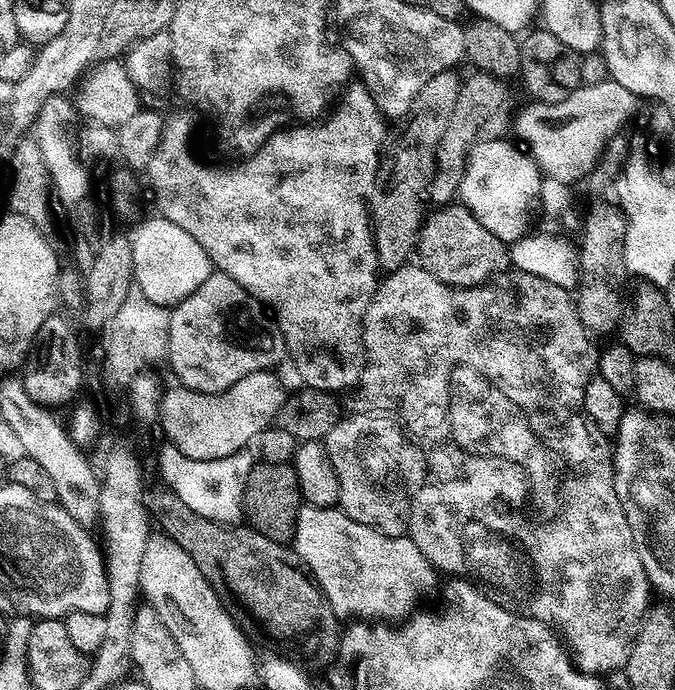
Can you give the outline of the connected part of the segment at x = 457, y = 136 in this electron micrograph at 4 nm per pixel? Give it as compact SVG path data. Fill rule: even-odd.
M474 72L461 83L457 99L454 106L454 113L450 114L449 125L442 134L442 139L435 152L436 170L428 183L427 197L437 203L437 207L445 207L455 201L458 195L458 188L464 176L465 165L471 148L475 143L489 133L494 139L504 138L508 133L508 110L505 107L508 94L501 79L495 78L486 73Z

